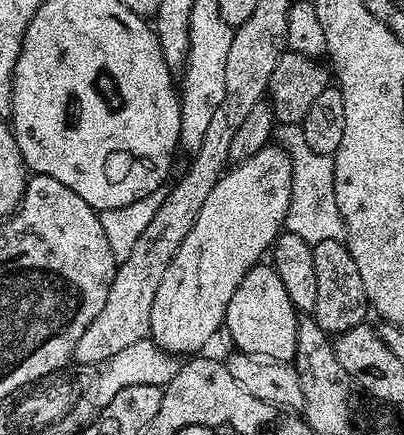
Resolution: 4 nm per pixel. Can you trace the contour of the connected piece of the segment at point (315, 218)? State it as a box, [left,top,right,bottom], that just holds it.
[276,124,346,246]

